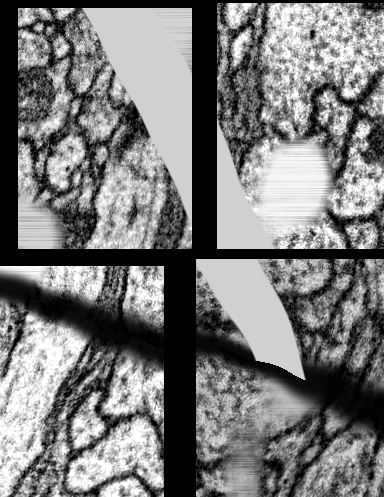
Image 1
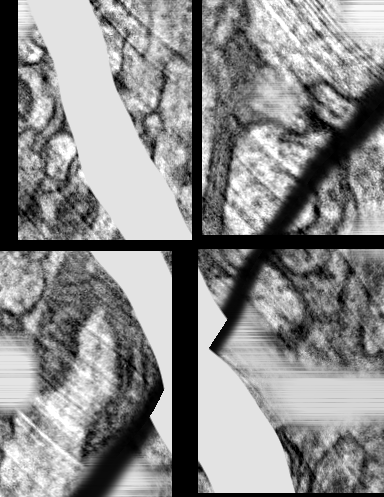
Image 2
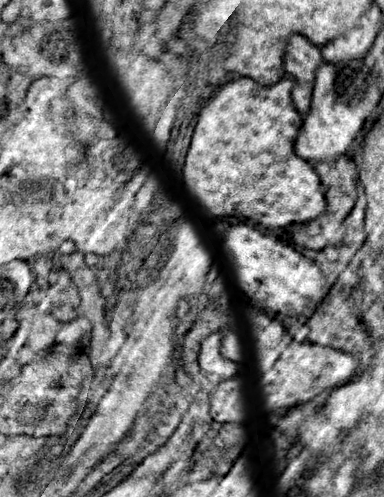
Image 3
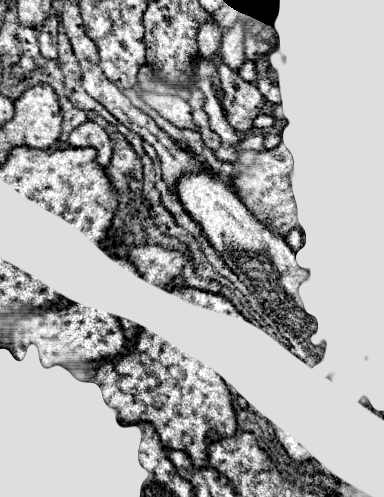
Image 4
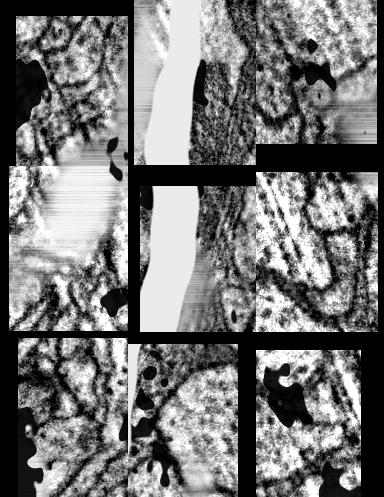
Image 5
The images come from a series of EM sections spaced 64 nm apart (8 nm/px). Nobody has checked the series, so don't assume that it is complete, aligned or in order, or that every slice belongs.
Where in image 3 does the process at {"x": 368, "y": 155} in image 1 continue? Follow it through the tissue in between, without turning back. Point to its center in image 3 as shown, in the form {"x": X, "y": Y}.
{"x": 347, "y": 94}

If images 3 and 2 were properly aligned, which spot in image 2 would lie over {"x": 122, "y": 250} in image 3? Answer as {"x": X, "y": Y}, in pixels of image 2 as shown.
{"x": 42, "y": 310}

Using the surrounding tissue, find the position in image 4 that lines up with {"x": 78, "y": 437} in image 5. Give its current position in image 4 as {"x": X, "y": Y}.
{"x": 119, "y": 66}

